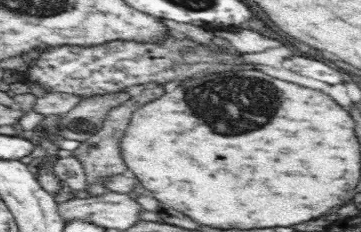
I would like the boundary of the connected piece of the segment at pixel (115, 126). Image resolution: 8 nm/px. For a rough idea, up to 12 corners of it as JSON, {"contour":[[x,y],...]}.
{"contour":[[145,88],[111,108],[102,129],[74,150],[84,191],[108,192],[106,177],[128,172],[121,139],[139,106],[164,96]]}

